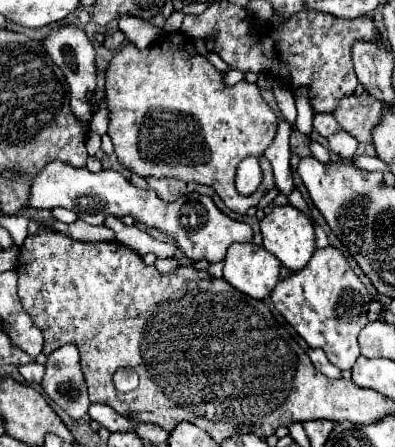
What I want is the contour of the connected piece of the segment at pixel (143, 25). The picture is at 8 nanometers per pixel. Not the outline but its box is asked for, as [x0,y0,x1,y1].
[120,17,162,49]

